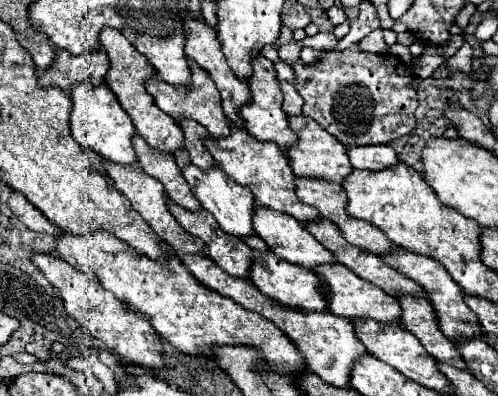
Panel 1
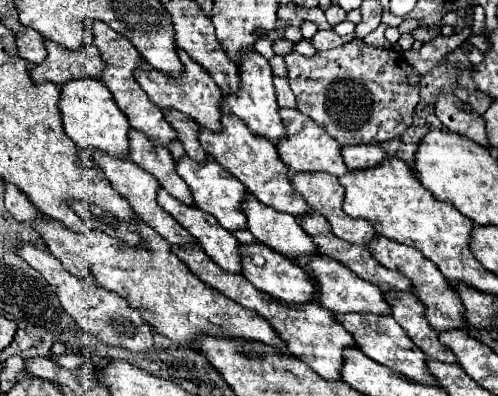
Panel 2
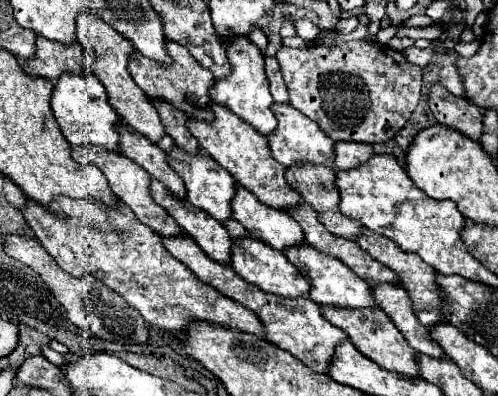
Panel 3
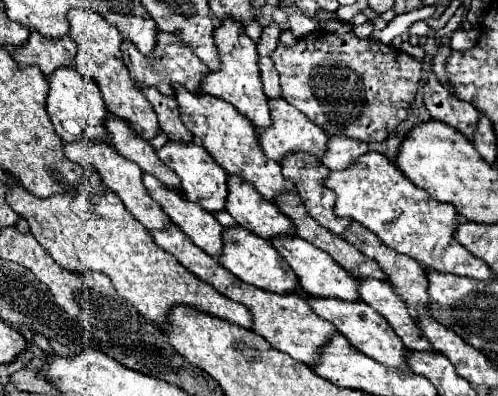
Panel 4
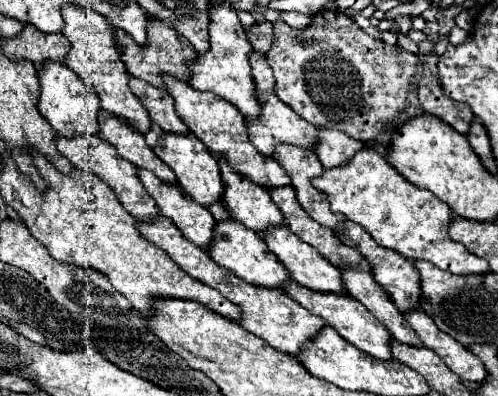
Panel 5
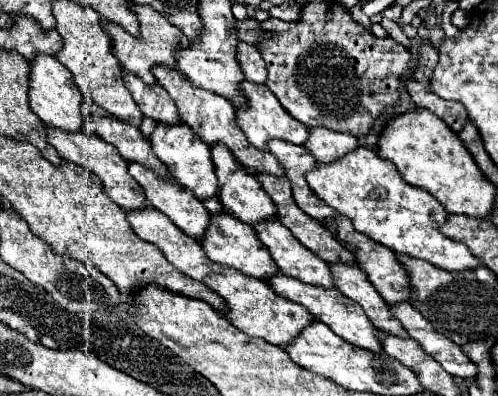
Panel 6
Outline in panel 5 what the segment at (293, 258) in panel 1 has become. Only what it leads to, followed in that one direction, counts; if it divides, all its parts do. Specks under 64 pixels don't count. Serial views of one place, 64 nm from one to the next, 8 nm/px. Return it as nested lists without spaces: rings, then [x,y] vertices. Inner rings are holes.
[[[218,158],[218,164],[224,184],[222,204],[228,210],[230,218],[242,222],[254,232],[264,232],[264,228],[268,228],[270,224],[284,222],[276,204],[272,204],[266,188],[238,174],[224,158]]]

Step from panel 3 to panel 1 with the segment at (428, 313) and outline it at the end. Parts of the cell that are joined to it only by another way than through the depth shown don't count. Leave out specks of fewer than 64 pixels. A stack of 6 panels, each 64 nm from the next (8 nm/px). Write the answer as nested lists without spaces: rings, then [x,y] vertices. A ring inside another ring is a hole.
[[[396,246],[394,250],[382,254],[380,258],[390,268],[394,268],[400,274],[412,278],[416,284],[420,284],[424,288],[428,300],[434,304],[432,308],[436,312],[436,318],[438,318],[438,324],[440,324],[440,330],[442,330],[444,336],[454,338],[454,340],[462,340],[462,338],[476,338],[476,336],[482,334],[482,328],[476,322],[476,314],[464,304],[464,296],[462,296],[460,286],[454,284],[454,280],[448,276],[448,272],[442,268],[442,264],[438,260],[432,260],[428,256],[420,256],[420,254],[408,252],[406,248],[400,248],[400,246]]]

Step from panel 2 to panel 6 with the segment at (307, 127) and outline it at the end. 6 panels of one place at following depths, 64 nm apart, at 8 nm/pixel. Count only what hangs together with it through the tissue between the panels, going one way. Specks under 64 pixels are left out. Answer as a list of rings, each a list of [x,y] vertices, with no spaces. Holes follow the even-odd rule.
[[[244,80],[244,84],[240,84],[240,88],[242,88],[248,104],[236,108],[236,124],[246,134],[248,142],[252,146],[264,150],[266,142],[270,138],[280,138],[280,140],[286,140],[292,144],[304,144],[304,140],[308,138],[308,128],[304,124],[296,122],[288,112],[284,112],[282,104],[278,102],[278,98],[268,88],[264,88],[262,84],[252,84],[248,80]]]

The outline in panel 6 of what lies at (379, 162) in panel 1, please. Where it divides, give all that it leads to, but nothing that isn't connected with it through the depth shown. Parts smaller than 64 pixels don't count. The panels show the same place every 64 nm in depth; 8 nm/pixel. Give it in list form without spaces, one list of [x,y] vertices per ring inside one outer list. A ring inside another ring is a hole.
[[[310,128],[304,148],[312,152],[316,160],[332,162],[358,148],[358,140],[344,132],[332,132],[328,128]]]

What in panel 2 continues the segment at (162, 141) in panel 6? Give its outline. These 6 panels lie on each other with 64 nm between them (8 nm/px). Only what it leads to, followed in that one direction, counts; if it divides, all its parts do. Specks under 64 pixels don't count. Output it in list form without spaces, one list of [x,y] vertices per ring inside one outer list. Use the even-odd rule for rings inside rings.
[[[184,156],[176,162],[176,172],[188,184],[188,188],[194,196],[194,206],[198,206],[204,212],[210,212],[220,222],[220,226],[230,230],[230,232],[246,228],[246,216],[240,212],[240,204],[246,196],[246,188],[236,178],[232,178],[230,172],[226,172],[220,164],[206,162],[206,160],[194,162],[188,156]]]

